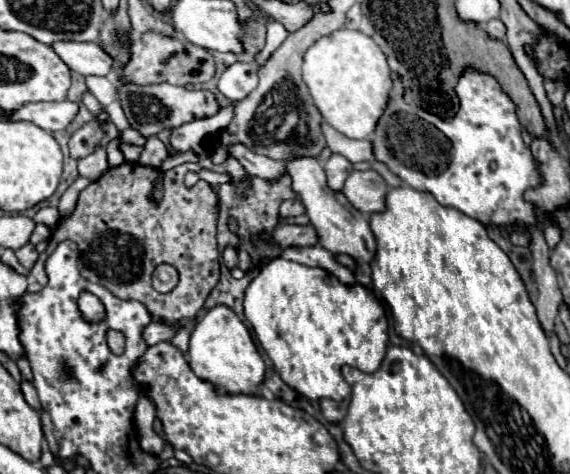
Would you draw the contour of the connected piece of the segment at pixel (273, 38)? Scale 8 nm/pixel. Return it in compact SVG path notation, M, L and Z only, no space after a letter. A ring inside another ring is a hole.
M271 22L271 24L267 26L267 44L265 44L265 48L259 52L255 66L265 64L265 60L279 48L279 44L281 44L287 36L289 36L289 32L287 32L279 22Z

